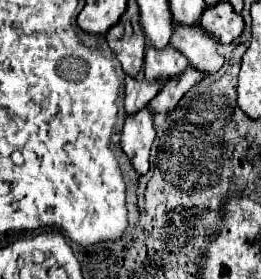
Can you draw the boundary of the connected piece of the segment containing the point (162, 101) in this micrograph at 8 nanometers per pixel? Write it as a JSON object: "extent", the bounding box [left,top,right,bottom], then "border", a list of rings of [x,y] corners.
{"extent":[149,66,205,112],"border":[[[187,66],[187,72],[183,72],[183,76],[175,76],[171,80],[165,80],[163,88],[159,90],[159,94],[149,102],[151,110],[157,112],[165,112],[165,110],[173,110],[177,106],[177,102],[183,98],[183,94],[195,86],[197,82],[201,82],[205,78],[205,72],[195,72],[195,68]]]}

